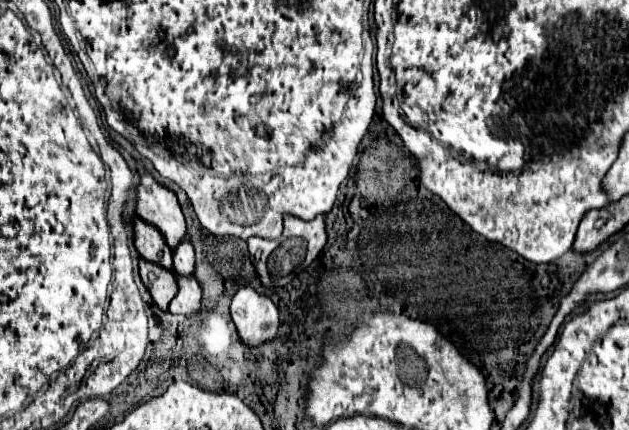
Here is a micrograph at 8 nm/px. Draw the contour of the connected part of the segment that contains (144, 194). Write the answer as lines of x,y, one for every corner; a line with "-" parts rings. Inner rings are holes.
149,173
141,175
137,187
137,215
159,229
171,249
175,249
187,235
185,217
175,193
159,185

